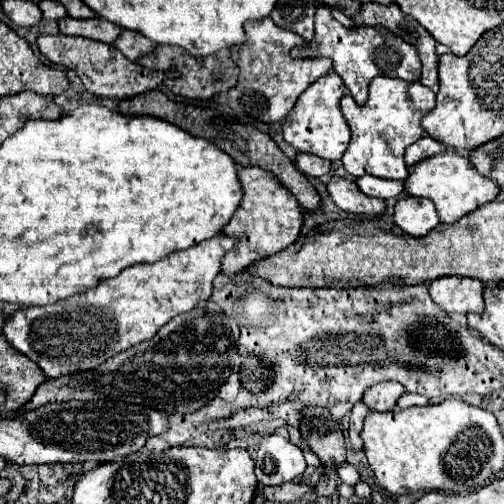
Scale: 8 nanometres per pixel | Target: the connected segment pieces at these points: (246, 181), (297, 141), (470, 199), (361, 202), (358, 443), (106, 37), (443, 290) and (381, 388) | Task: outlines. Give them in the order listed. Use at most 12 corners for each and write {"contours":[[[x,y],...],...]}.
{"contours":[[[242,167],[244,197],[222,231],[236,277],[298,239],[300,203],[270,171]],[[328,71],[286,115],[284,141],[342,159],[346,85]],[[456,151],[408,167],[406,193],[442,223],[494,201],[492,179]],[[334,175],[328,193],[342,211],[380,215],[384,201],[364,195],[352,179]],[[364,403],[350,411],[350,441],[362,449],[362,421],[368,413]],[[102,19],[58,21],[60,33],[114,43],[122,27]],[[440,277],[430,297],[446,313],[484,311],[480,279]],[[384,381],[366,389],[362,401],[372,411],[390,411],[404,387]]]}

